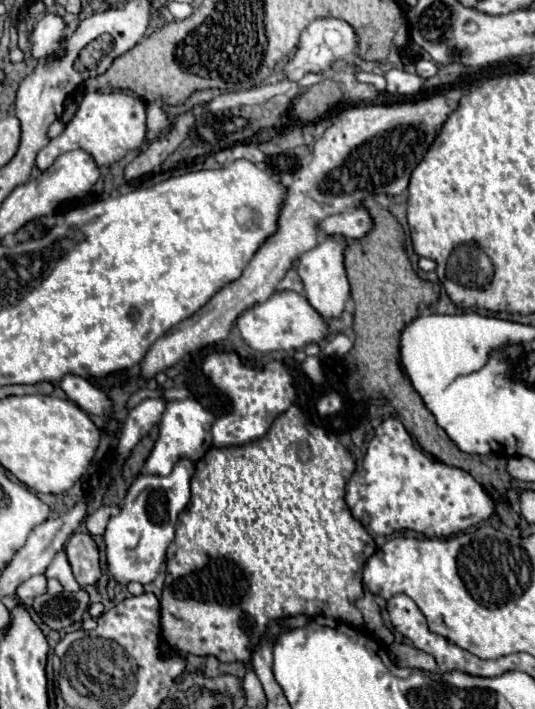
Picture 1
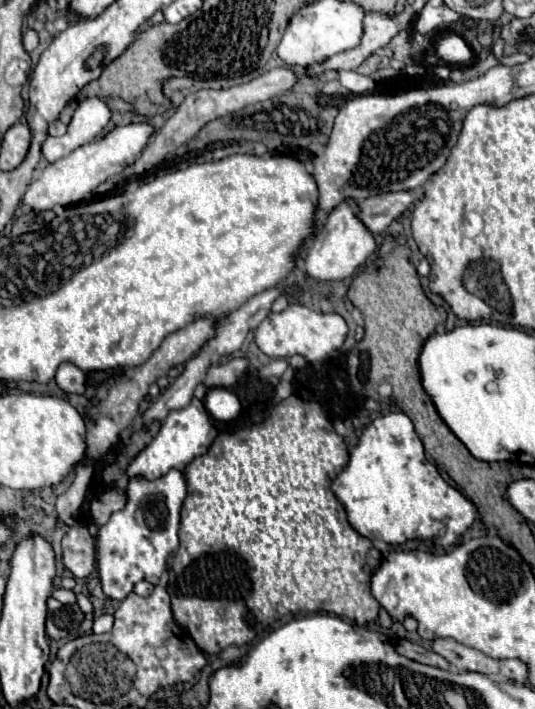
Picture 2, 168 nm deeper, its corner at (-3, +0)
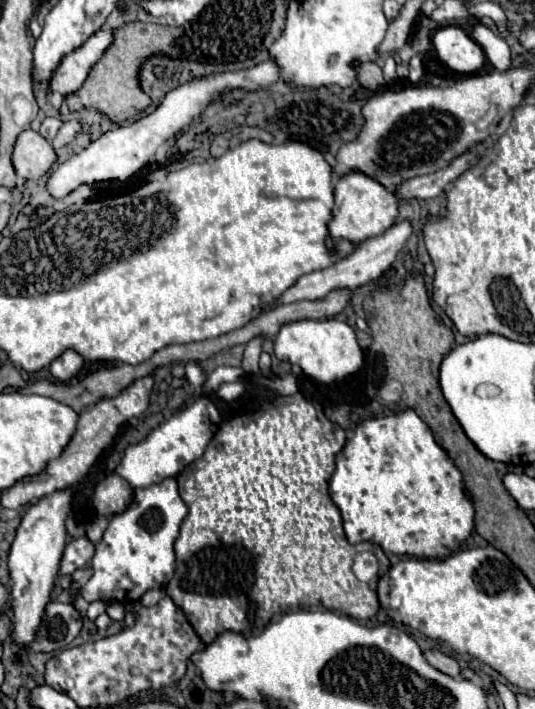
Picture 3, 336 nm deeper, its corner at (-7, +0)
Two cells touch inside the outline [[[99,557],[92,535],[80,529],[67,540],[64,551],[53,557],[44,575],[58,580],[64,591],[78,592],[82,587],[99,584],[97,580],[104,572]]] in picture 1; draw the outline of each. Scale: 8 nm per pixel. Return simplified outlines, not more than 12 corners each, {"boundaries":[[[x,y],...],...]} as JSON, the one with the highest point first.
{"boundaries":[[[85,529],[64,552],[81,587],[99,584],[104,567]],[[64,551],[57,553],[44,575],[60,582],[64,591],[78,592]]]}

